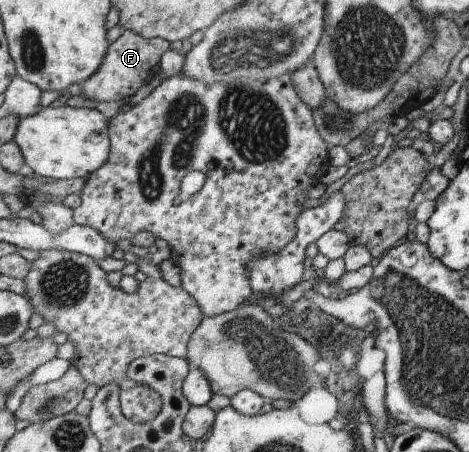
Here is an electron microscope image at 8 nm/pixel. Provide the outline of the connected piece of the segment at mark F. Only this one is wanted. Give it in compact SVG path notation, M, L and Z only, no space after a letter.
M124 30L122 35L108 45L108 51L100 67L82 82L80 95L90 101L87 107L96 107L99 102L127 101L134 92L157 71L160 55L168 51L170 42L161 38L145 39L138 33Z

